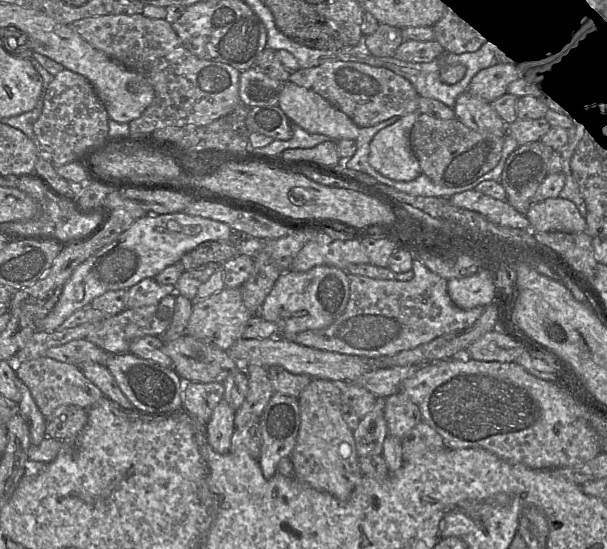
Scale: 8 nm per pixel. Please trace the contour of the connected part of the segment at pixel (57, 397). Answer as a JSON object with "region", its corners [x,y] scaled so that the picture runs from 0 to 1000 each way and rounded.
{"region":[[[64,650],[56,656],[25,658],[30,689],[46,705],[51,719],[74,761],[100,740],[124,738],[147,745],[171,719],[133,674],[114,661],[94,658],[79,650]]]}

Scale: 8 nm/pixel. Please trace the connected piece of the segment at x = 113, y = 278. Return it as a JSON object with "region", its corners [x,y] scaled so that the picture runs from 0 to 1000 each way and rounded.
{"region":[[[300,386],[280,390],[242,388],[226,399],[194,434],[163,454],[119,497],[82,570],[68,585],[66,599],[92,603],[125,565],[145,559],[153,545],[176,530],[211,526],[239,506],[254,506],[273,486],[338,439],[379,439],[384,419],[371,406],[316,393]]]}

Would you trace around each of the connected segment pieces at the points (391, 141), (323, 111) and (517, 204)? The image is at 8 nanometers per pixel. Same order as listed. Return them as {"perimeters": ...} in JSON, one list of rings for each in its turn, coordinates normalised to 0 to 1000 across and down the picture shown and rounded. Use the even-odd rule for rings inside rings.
{"perimeters":[[[[675,206],[659,213],[613,253],[606,293],[628,319],[671,332],[695,315],[675,266],[675,240],[689,209],[690,206]]],[[[473,148],[465,157],[458,193],[481,226],[489,226],[511,244],[537,246],[550,257],[565,253],[588,255],[590,251],[591,231],[568,206],[550,195],[521,168],[478,148]]],[[[883,257],[853,266],[832,293],[822,332],[832,346],[837,370],[858,390],[868,388],[886,341],[903,319],[903,293],[909,277],[908,268]]]]}

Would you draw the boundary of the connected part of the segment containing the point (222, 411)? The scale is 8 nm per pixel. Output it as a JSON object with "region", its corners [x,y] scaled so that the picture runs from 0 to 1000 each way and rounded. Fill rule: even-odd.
{"region":[[[367,727],[351,747],[339,772],[341,805],[359,827],[379,823],[381,798],[387,781],[389,749]]]}

